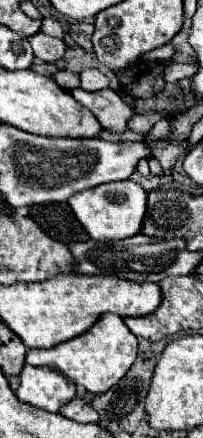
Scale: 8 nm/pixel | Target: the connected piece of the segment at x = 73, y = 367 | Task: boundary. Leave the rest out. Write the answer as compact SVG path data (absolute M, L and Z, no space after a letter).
M103 313L97 319L97 323L83 335L73 337L65 343L59 343L57 347L51 347L51 349L27 351L27 357L25 357L29 365L51 367L63 373L75 385L81 385L85 387L85 391L95 395L109 391L129 371L135 359L137 359L137 337L125 327L123 319L113 313Z

